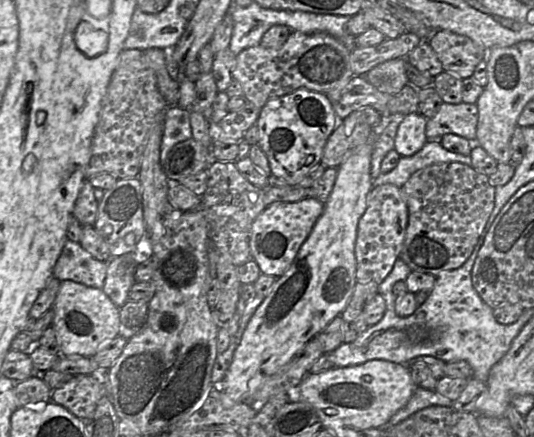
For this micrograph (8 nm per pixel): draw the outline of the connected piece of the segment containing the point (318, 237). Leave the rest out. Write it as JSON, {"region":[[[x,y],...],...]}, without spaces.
{"region":[[[382,116],[379,124],[373,127],[371,132],[371,139],[363,145],[360,145],[353,149],[345,160],[338,167],[337,179],[335,181],[333,190],[324,204],[324,211],[315,223],[310,235],[307,240],[301,246],[294,262],[290,268],[285,272],[285,274],[275,281],[272,286],[271,292],[266,296],[263,303],[258,307],[258,309],[253,314],[250,319],[240,341],[240,344],[235,350],[234,357],[230,367],[228,368],[224,379],[219,384],[219,389],[222,390],[226,395],[228,395],[232,400],[237,402],[247,401],[251,396],[264,384],[270,377],[277,374],[285,365],[287,365],[302,349],[303,347],[313,338],[316,337],[319,332],[321,332],[336,316],[340,315],[346,308],[348,302],[350,301],[356,283],[356,256],[355,256],[355,242],[357,238],[357,228],[358,223],[362,215],[364,214],[367,206],[367,196],[373,188],[373,178],[371,177],[371,155],[374,147],[375,141],[382,134],[384,129],[389,124],[389,116]]]}

